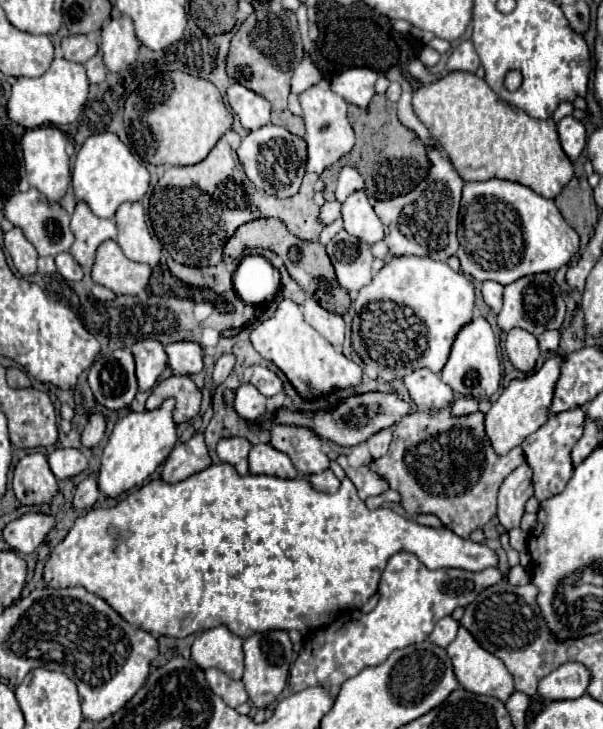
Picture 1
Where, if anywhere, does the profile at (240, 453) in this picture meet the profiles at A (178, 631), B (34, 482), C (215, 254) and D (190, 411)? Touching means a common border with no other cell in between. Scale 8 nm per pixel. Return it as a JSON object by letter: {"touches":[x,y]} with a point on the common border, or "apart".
{"A":{"touches":[233,467]},"B":"apart","C":"apart","D":"apart"}

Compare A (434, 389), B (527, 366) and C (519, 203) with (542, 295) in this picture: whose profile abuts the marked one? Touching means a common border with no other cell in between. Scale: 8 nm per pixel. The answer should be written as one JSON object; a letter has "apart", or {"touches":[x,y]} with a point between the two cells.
{"A":"apart","B":{"touches":[523,329]},"C":{"touches":[528,275]}}

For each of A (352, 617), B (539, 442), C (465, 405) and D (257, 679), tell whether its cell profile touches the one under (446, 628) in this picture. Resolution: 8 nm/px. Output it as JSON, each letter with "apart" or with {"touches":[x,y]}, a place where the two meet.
{"A":{"touches":[437,621]},"B":"apart","C":"apart","D":"apart"}

